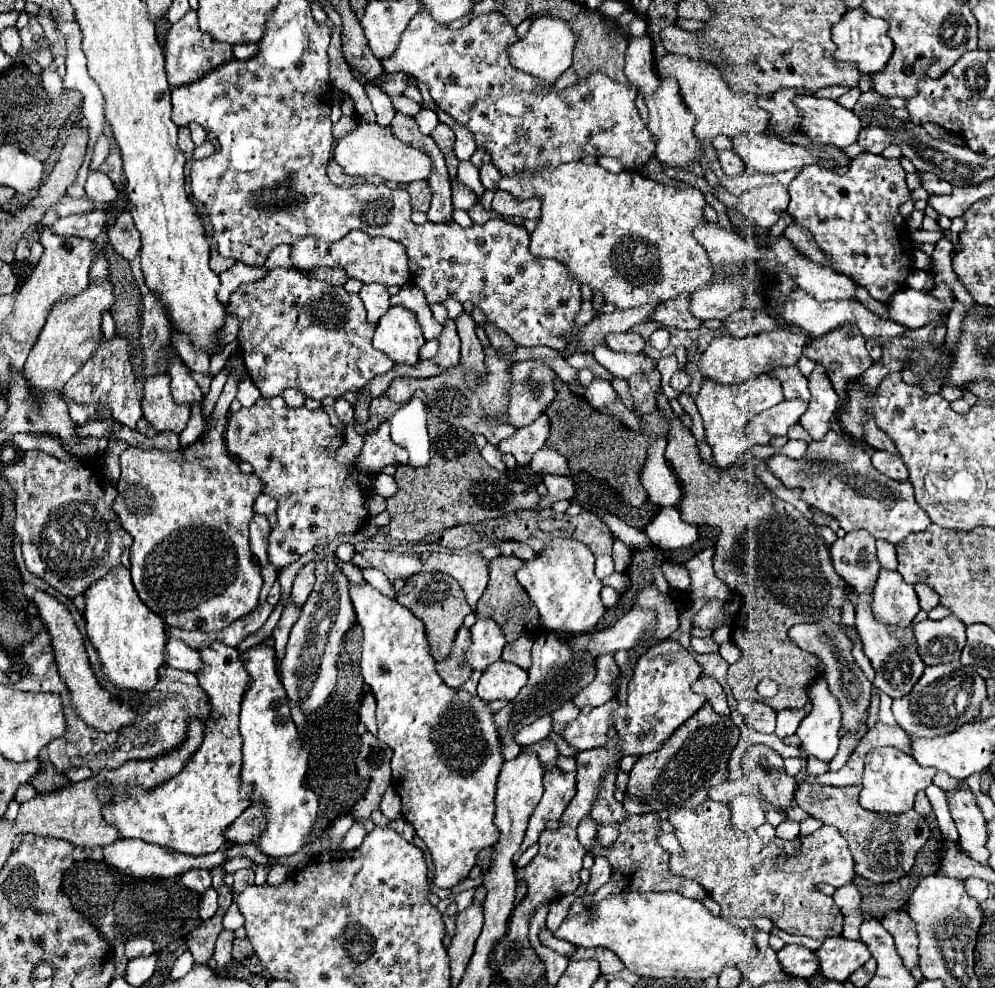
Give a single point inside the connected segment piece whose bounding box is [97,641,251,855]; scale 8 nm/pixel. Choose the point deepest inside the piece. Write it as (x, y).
(189, 813)

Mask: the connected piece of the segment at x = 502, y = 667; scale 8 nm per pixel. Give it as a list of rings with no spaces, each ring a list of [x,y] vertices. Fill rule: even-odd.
[[[503,659],[491,663],[477,685],[477,695],[483,701],[495,701],[495,699],[507,699],[513,701],[519,691],[527,683],[527,671],[521,669],[515,663],[507,663]]]

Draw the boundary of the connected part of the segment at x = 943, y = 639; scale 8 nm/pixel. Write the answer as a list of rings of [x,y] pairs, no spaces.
[[[949,615],[939,621],[925,619],[913,625],[917,653],[925,665],[939,665],[959,659],[965,645],[965,625]]]

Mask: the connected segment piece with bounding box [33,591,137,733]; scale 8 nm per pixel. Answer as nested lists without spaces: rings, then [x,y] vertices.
[[[37,591],[33,601],[35,601],[37,609],[39,609],[39,615],[41,615],[49,635],[51,635],[51,647],[55,647],[55,665],[57,665],[57,671],[63,677],[63,681],[65,681],[65,685],[67,685],[67,689],[71,693],[71,705],[75,707],[77,715],[89,727],[95,727],[97,731],[103,731],[103,733],[111,733],[111,731],[117,731],[117,729],[129,725],[137,715],[135,709],[129,703],[120,703],[117,699],[113,699],[97,683],[97,679],[93,675],[93,669],[89,665],[85,645],[83,645],[83,635],[79,633],[69,609],[61,601],[57,601],[49,593],[45,593],[45,591]]]

